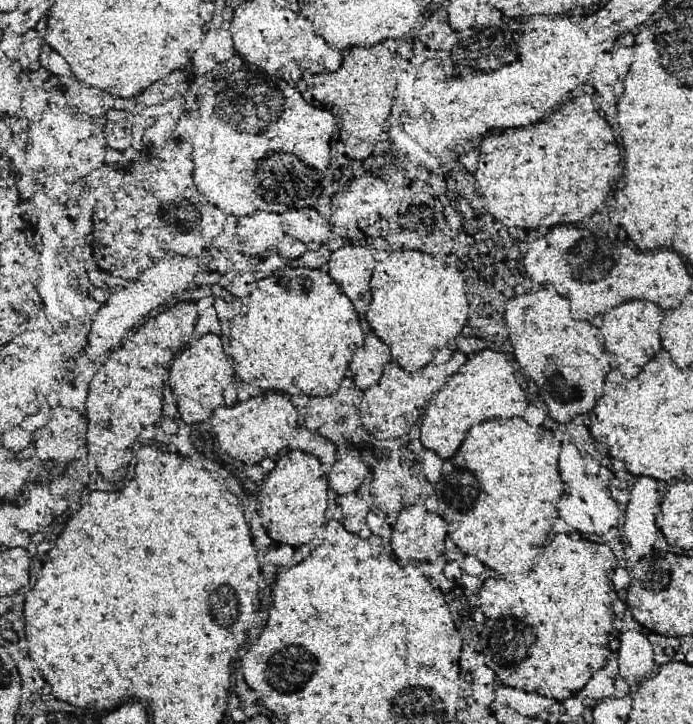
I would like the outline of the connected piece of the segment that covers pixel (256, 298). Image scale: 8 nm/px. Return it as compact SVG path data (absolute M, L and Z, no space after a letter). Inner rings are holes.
M284 266L265 276L250 290L228 330L228 350L234 374L261 394L273 390L285 396L328 396L336 392L354 352L364 342L364 334L358 326L358 306L350 303L322 270Z

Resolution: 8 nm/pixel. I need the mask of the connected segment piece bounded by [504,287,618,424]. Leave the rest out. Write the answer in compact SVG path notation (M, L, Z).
M542 287L520 294L506 304L504 328L514 342L520 368L544 394L544 404L552 422L566 424L576 416L592 412L604 392L606 376L618 368L614 356L604 350L598 328L586 320L574 322L570 316L570 302L556 290Z

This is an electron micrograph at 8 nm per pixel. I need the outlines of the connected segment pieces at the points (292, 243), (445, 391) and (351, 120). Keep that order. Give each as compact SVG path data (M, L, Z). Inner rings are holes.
M284 236L280 242L278 242L278 254L282 256L282 260L286 262L292 262L292 260L298 260L302 254L306 252L306 246L294 238L288 238Z
M480 350L464 360L458 372L442 386L436 400L430 402L426 418L420 426L420 442L424 448L436 452L440 458L450 460L460 448L472 424L494 418L516 418L524 414L526 408L528 400L518 388L514 370L506 362L506 358L494 350Z
M384 44L352 46L338 70L316 74L310 80L308 92L322 106L336 108L340 116L340 142L346 156L350 160L366 160L374 152L374 144L378 142L394 104L394 52Z

